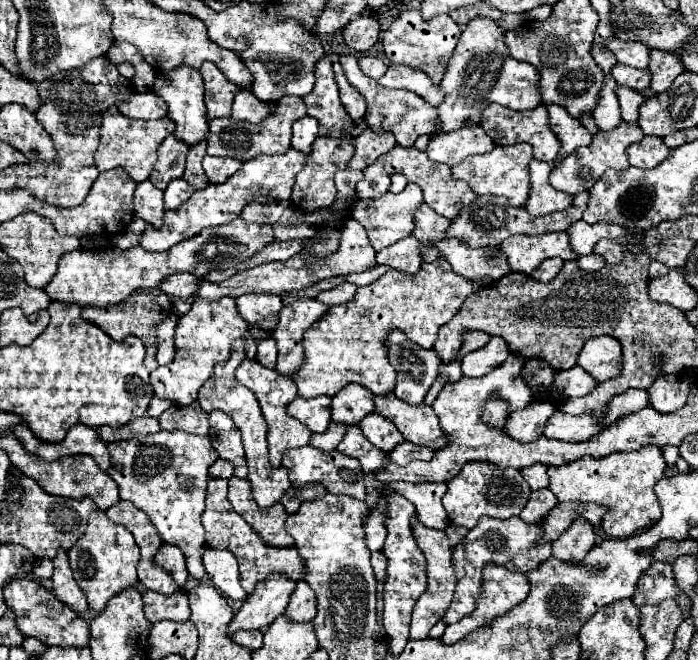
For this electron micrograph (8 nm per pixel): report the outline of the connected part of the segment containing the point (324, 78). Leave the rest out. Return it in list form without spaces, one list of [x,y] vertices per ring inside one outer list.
[[[322,56],[316,64],[316,84],[314,90],[302,98],[308,110],[308,116],[316,118],[322,126],[326,128],[336,128],[336,130],[348,130],[352,126],[344,106],[340,104],[338,98],[338,86],[334,80],[334,70],[332,70],[332,60],[328,56]]]

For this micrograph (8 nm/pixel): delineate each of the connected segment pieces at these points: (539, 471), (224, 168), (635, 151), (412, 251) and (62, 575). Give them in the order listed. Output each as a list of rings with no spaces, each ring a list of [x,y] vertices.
[[[534,464],[530,468],[524,468],[522,476],[526,478],[526,482],[528,482],[528,486],[532,490],[540,490],[540,488],[548,486],[548,474],[546,474],[546,466],[544,464]]]
[[[206,154],[204,160],[202,160],[202,166],[204,166],[204,172],[206,172],[208,180],[212,184],[220,184],[228,176],[232,176],[242,166],[242,162],[238,162],[236,158],[218,158],[218,156],[208,156]]]
[[[644,136],[638,144],[628,146],[626,154],[628,154],[628,162],[632,166],[652,168],[652,166],[658,166],[662,160],[666,160],[672,154],[672,150],[666,148],[662,138]]]
[[[414,234],[406,236],[404,240],[398,240],[396,244],[388,246],[386,250],[378,252],[378,264],[386,264],[394,270],[414,274],[422,268],[422,248],[432,248],[434,242],[422,242]]]
[[[62,550],[58,556],[52,560],[54,562],[54,576],[52,576],[52,592],[56,594],[58,600],[62,600],[72,612],[76,614],[86,614],[88,604],[86,596],[78,588],[76,580],[72,578],[72,570],[68,566],[68,554]]]

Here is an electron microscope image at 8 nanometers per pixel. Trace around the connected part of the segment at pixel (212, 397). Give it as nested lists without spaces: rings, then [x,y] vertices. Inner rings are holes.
[[[238,338],[238,342],[234,342],[234,346],[232,346],[232,356],[226,362],[220,362],[218,366],[214,366],[212,378],[208,378],[208,382],[198,392],[198,404],[202,406],[204,412],[210,412],[214,408],[226,412],[234,420],[234,424],[240,428],[244,450],[246,450],[246,462],[248,462],[248,482],[252,484],[254,500],[258,502],[258,506],[268,508],[286,494],[286,490],[292,486],[292,482],[288,480],[288,474],[282,466],[280,468],[270,466],[270,462],[268,462],[268,442],[266,442],[266,420],[260,412],[256,396],[250,394],[250,390],[246,386],[238,384],[238,380],[234,376],[236,368],[240,366],[240,362],[244,358],[246,358],[244,342]]]

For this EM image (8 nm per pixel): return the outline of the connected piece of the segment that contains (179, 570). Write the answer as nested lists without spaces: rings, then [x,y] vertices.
[[[162,544],[160,550],[156,552],[156,558],[154,558],[156,566],[162,566],[174,580],[180,588],[184,588],[184,584],[188,582],[188,570],[186,570],[186,564],[184,564],[184,554],[178,552],[176,546],[170,546],[170,544]]]

